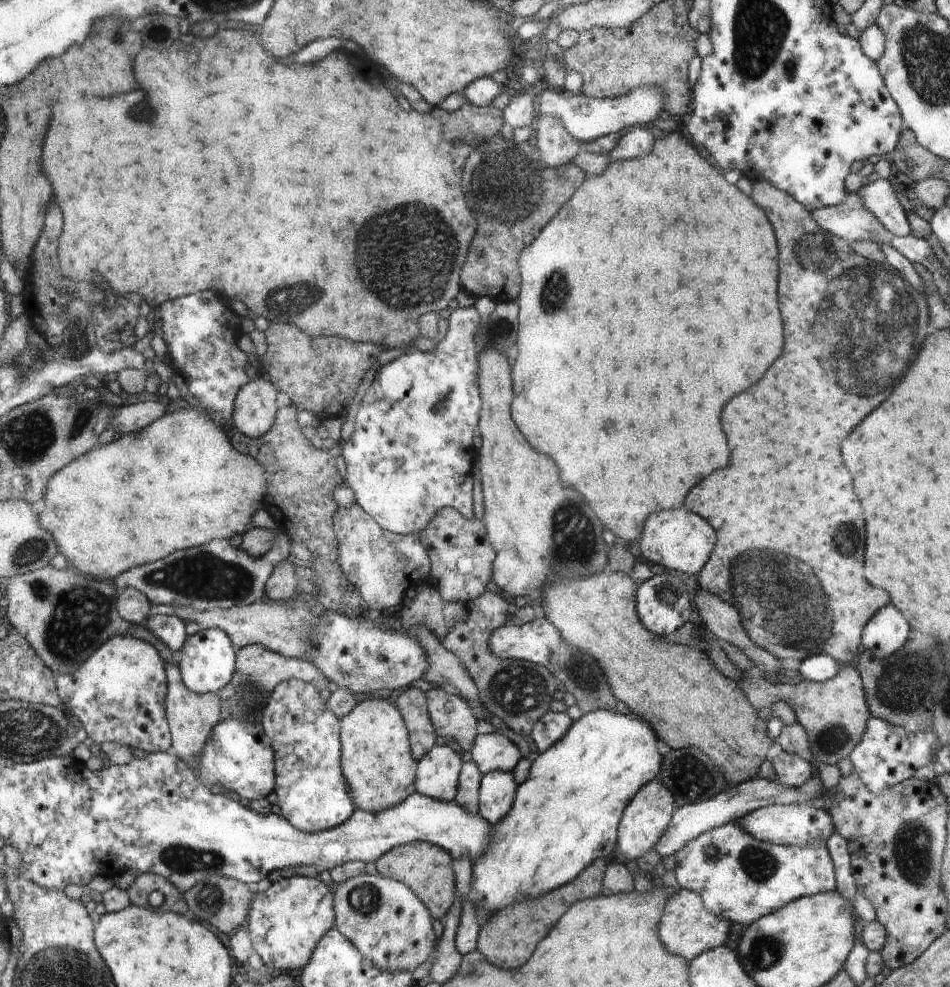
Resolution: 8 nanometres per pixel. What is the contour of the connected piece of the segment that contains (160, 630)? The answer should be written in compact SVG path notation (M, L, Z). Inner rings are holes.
M154 615L149 620L148 627L174 652L180 653L190 640L186 624L187 622L180 616Z

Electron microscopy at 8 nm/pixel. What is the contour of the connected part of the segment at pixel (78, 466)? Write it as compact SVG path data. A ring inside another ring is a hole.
M202 405L191 406L189 409L180 409L174 413L168 412L164 418L156 420L146 430L140 432L131 432L123 435L118 442L112 442L96 452L90 452L86 456L82 455L74 464L70 464L64 470L58 472L53 479L50 480L49 491L45 498L45 510L41 515L42 528L52 532L58 544L70 558L70 562L76 566L80 572L99 577L100 579L110 579L115 581L118 576L136 566L142 564L150 564L156 560L162 560L178 550L188 550L194 546L206 546L214 540L222 540L222 538L234 538L236 534L244 534L251 528L253 516L262 508L266 507L266 497L268 496L268 476L265 467L254 457L240 454L234 448L233 440L226 434L224 428L220 428L214 422L214 416L203 408Z

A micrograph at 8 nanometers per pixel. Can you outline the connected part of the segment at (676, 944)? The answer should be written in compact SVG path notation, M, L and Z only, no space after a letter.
M681 889L678 893L673 892L666 903L660 932L662 944L665 944L671 953L682 956L684 960L692 960L703 952L714 950L716 946L724 946L728 930L730 922L725 917L711 913L698 893Z

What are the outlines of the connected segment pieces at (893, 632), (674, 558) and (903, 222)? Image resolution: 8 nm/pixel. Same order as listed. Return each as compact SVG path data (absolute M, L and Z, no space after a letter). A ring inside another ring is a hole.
M892 604L882 607L865 627L861 638L862 649L870 650L878 660L898 652L910 634L910 626Z
M685 506L669 511L656 512L646 520L641 535L640 552L649 562L662 564L686 574L699 575L709 562L716 544L716 531L698 513L690 512Z
M870 178L857 193L862 198L864 206L878 218L878 222L888 232L900 238L912 234L905 210L898 202L897 192L891 181Z

